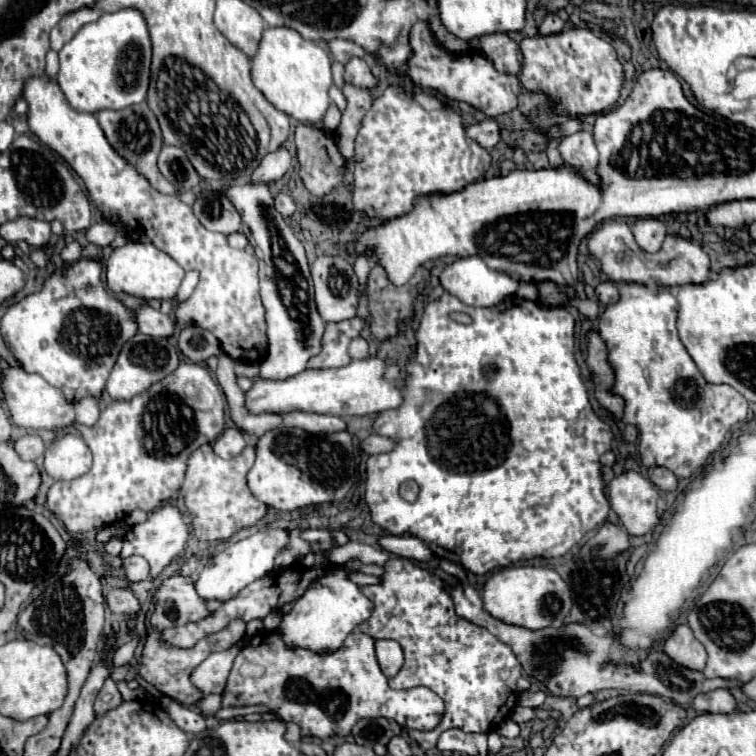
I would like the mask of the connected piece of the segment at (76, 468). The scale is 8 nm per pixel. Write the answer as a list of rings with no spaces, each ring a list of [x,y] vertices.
[[[77,433],[55,439],[45,451],[45,471],[53,479],[77,479],[91,469],[93,455]]]

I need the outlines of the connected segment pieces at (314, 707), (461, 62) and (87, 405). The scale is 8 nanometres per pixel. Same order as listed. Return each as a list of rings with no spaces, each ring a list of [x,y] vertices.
[[[261,631],[251,637],[249,645],[235,657],[227,687],[223,691],[223,707],[245,707],[245,705],[265,705],[275,711],[283,721],[293,721],[303,729],[305,737],[347,737],[353,725],[363,717],[387,717],[397,721],[401,727],[429,731],[443,715],[443,701],[437,693],[427,687],[413,687],[405,691],[395,691],[387,685],[387,677],[381,673],[375,659],[373,639],[363,631],[353,631],[345,643],[333,653],[315,653],[307,647],[289,647],[277,631]]]
[[[419,21],[411,27],[409,45],[413,55],[409,57],[409,63],[407,63],[407,79],[415,87],[433,89],[451,101],[463,101],[483,111],[487,117],[499,117],[517,107],[517,93],[519,93],[517,75],[499,73],[493,67],[493,63],[487,61],[479,51],[473,51],[471,55],[455,57],[453,53],[449,53],[437,43],[429,23],[425,21]]]
[[[83,397],[75,403],[75,413],[77,413],[77,423],[93,425],[93,423],[97,423],[97,419],[101,415],[99,401],[95,397]]]

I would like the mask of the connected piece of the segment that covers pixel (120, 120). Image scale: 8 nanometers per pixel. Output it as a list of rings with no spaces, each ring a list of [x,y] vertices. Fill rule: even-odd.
[[[143,101],[143,103],[137,103],[133,107],[127,107],[127,109],[121,109],[121,111],[113,111],[113,109],[103,109],[97,113],[99,117],[99,125],[101,129],[105,131],[105,137],[109,139],[109,143],[113,145],[113,149],[117,149],[117,153],[121,157],[125,157],[141,175],[145,175],[149,179],[149,183],[161,191],[161,193],[167,193],[167,195],[175,195],[177,193],[177,187],[173,187],[173,183],[169,183],[161,171],[157,169],[157,155],[161,151],[161,145],[163,145],[163,135],[161,135],[161,129],[159,129],[159,123],[157,123],[157,117],[153,115],[153,111],[149,109],[149,105]]]

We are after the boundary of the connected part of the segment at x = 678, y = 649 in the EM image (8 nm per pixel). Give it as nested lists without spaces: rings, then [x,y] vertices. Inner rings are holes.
[[[679,625],[673,631],[673,635],[665,641],[663,649],[675,663],[681,663],[683,667],[689,667],[695,671],[703,671],[703,667],[705,667],[707,651],[695,639],[693,631],[687,625]]]

